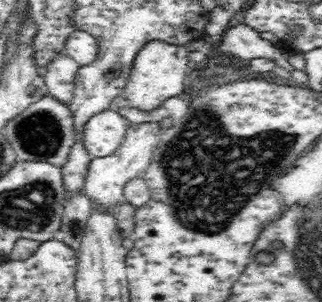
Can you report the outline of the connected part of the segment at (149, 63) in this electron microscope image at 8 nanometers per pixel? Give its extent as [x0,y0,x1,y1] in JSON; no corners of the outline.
[123,39,191,111]

